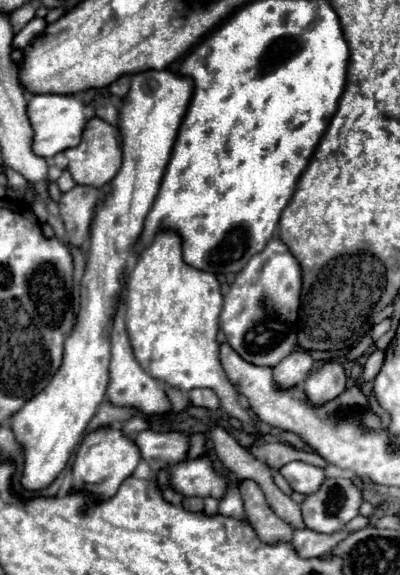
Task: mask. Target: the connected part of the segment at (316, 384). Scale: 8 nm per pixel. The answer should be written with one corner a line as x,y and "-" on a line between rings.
326,362
318,370
312,370
304,382
304,392
312,404
326,404
346,390
346,370
340,362

